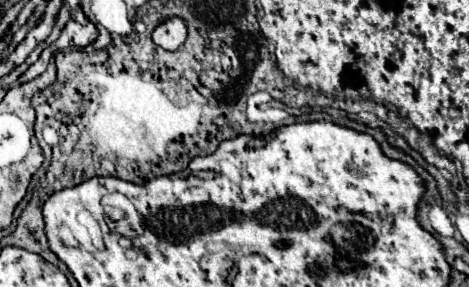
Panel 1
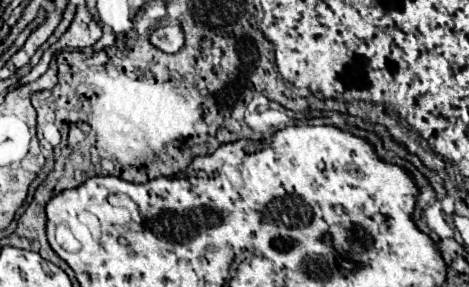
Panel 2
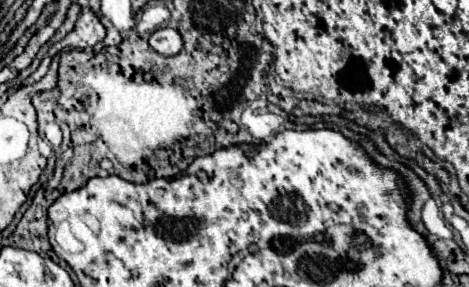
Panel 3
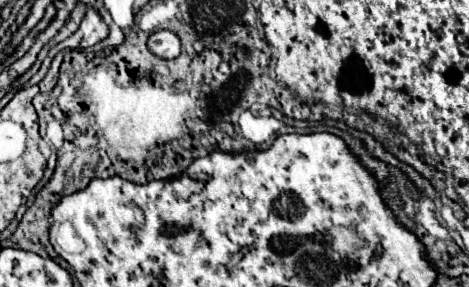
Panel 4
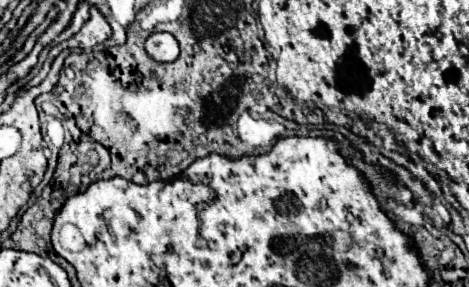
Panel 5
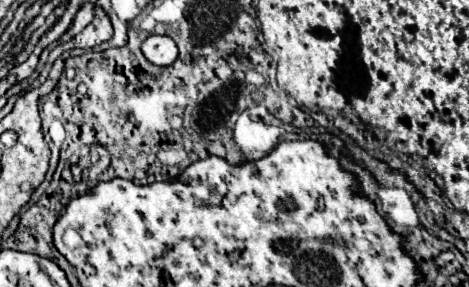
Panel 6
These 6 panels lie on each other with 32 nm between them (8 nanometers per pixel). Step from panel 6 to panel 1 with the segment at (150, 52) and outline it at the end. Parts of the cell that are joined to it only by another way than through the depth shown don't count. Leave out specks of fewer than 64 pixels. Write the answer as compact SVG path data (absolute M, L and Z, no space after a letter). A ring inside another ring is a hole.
M172 18L172 20L166 20L164 24L160 24L154 32L152 32L152 40L156 46L168 50L168 52L174 52L178 50L184 40L186 40L186 26L180 18Z

